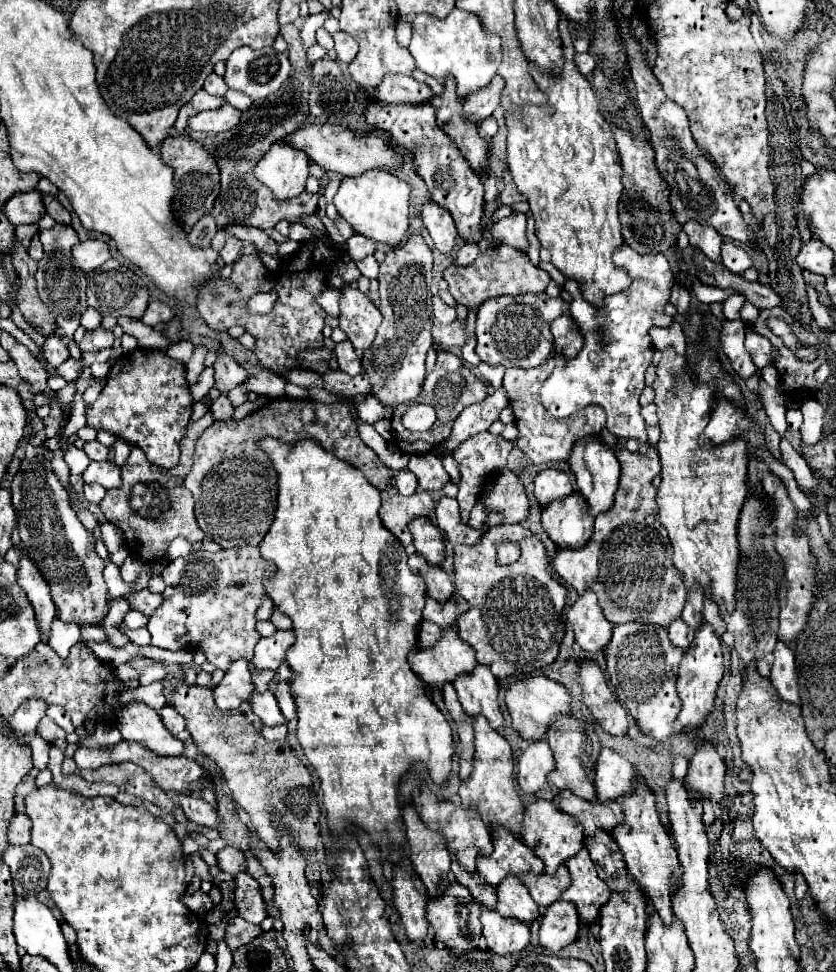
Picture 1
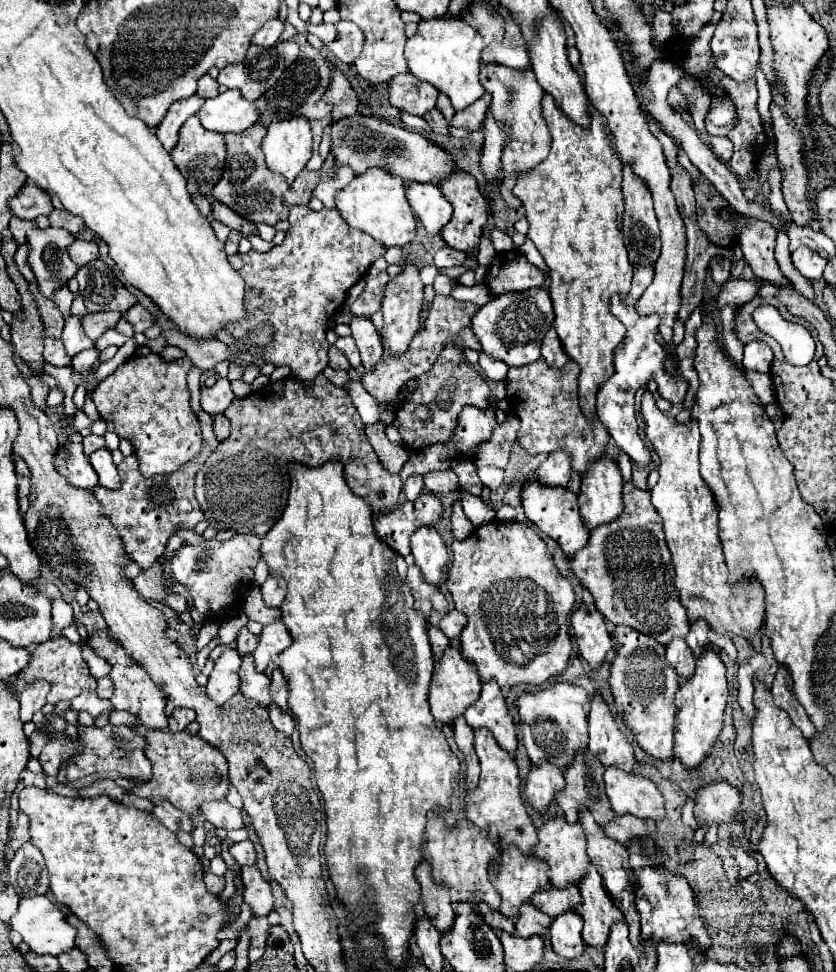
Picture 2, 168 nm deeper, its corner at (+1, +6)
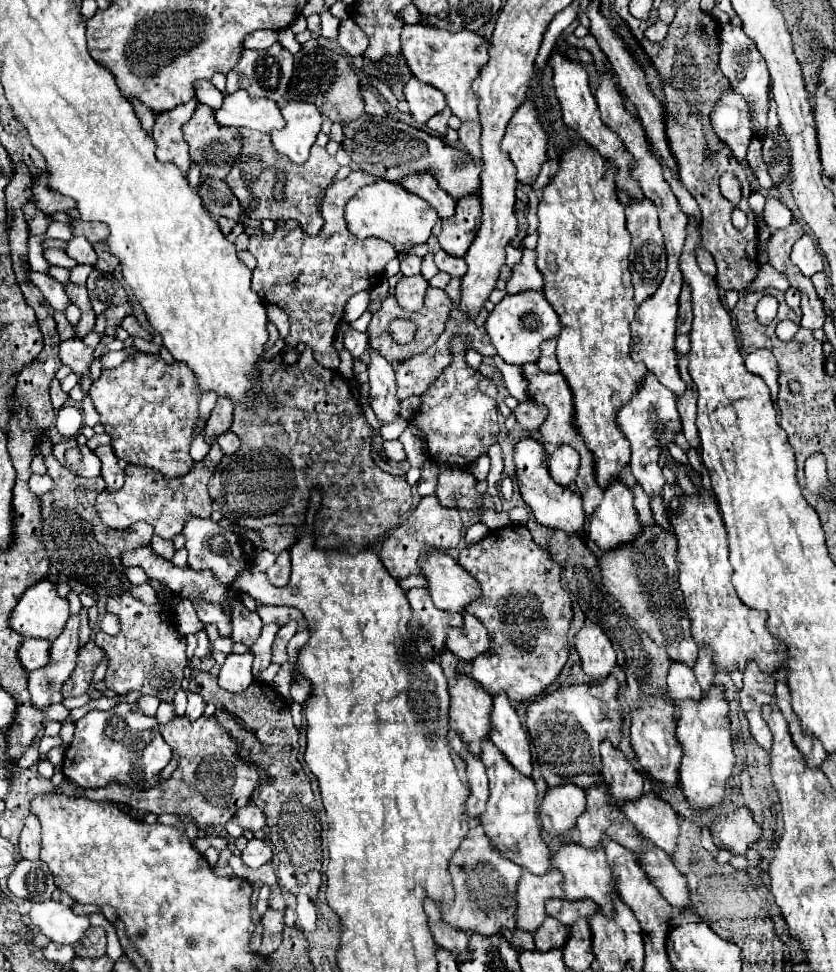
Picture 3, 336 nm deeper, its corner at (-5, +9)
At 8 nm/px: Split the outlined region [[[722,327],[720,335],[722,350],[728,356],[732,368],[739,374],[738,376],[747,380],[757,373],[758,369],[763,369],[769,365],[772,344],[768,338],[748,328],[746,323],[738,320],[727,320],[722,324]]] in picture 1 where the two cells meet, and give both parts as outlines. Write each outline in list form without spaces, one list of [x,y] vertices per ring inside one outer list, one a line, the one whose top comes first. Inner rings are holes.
[[[727,320],[722,324],[720,342],[722,350],[732,363],[732,368],[741,378],[747,380],[757,373],[758,368],[745,349],[744,338],[747,329],[746,323],[738,320]]]
[[[747,327],[744,345],[756,368],[763,369],[769,365],[772,344],[768,338]]]

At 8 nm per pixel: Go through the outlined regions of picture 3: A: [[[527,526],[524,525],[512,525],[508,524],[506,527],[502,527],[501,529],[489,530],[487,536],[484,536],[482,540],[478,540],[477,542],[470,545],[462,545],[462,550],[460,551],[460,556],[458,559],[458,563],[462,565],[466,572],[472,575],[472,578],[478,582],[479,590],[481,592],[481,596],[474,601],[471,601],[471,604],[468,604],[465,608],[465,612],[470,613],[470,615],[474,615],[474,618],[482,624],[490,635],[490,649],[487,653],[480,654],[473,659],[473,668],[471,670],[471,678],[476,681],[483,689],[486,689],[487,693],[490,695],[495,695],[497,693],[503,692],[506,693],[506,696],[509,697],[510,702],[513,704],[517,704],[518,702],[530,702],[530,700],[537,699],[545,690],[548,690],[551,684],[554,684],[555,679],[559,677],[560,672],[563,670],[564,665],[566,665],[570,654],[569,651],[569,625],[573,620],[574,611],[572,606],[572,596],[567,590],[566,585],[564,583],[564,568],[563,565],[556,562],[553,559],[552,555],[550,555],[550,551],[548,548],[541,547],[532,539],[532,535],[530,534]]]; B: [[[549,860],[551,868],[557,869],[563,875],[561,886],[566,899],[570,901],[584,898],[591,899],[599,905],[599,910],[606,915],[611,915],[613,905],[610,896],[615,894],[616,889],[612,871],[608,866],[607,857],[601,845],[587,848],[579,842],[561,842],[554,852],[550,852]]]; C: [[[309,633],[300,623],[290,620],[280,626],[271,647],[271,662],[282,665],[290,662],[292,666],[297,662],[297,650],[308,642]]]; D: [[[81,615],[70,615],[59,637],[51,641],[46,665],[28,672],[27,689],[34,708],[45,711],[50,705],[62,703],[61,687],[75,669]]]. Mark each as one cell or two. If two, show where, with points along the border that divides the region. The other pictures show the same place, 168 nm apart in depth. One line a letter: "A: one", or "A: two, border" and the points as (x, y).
A: one
B: one
C: two, border (300, 625), (286, 646), (289, 661)
D: one

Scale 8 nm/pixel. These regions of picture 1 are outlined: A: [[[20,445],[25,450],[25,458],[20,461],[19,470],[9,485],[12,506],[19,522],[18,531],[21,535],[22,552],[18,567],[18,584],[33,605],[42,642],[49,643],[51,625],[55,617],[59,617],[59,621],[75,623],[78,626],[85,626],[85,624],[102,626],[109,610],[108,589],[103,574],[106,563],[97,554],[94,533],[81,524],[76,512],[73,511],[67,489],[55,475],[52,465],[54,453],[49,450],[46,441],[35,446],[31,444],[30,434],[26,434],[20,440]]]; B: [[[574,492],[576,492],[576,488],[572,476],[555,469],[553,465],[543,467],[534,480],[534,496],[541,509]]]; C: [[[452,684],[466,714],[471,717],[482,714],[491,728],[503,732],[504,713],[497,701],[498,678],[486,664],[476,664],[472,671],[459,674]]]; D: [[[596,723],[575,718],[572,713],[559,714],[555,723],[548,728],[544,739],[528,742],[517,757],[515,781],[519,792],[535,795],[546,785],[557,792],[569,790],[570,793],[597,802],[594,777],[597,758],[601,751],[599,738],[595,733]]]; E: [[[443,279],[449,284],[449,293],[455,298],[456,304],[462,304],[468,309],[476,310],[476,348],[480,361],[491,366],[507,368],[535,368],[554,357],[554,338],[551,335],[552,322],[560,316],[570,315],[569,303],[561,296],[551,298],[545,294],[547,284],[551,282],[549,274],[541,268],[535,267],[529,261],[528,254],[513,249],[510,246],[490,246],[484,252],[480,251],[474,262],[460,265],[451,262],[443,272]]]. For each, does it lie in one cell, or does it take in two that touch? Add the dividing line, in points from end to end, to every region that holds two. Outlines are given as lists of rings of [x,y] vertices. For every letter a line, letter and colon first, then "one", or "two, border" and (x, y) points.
A: two, border (22, 550), (27, 554), (46, 581), (58, 616)
B: one
C: one
D: two, border (544, 738), (552, 752), (554, 762), (552, 770), (545, 778), (547, 784)
E: two, border (543, 293), (527, 292), (515, 295), (496, 295), (487, 299), (476, 310)

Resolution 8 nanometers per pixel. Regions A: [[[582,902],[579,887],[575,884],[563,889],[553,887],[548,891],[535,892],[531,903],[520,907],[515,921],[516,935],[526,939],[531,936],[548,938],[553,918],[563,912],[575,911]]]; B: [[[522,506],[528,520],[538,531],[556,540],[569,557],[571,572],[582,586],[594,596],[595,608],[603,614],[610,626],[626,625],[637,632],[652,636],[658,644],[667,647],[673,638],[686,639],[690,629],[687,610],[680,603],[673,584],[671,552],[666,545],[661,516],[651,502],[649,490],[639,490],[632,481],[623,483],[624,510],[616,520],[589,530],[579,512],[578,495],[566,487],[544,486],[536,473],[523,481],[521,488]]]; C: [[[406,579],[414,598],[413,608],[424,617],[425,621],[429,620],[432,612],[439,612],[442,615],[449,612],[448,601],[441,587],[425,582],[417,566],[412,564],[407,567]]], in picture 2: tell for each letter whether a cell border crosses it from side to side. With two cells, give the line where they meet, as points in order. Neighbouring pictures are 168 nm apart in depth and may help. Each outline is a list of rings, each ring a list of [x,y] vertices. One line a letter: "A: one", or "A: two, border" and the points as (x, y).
A: two, border (531, 902), (535, 907), (552, 918)
B: two, border (591, 531), (587, 542), (569, 557)
C: one

